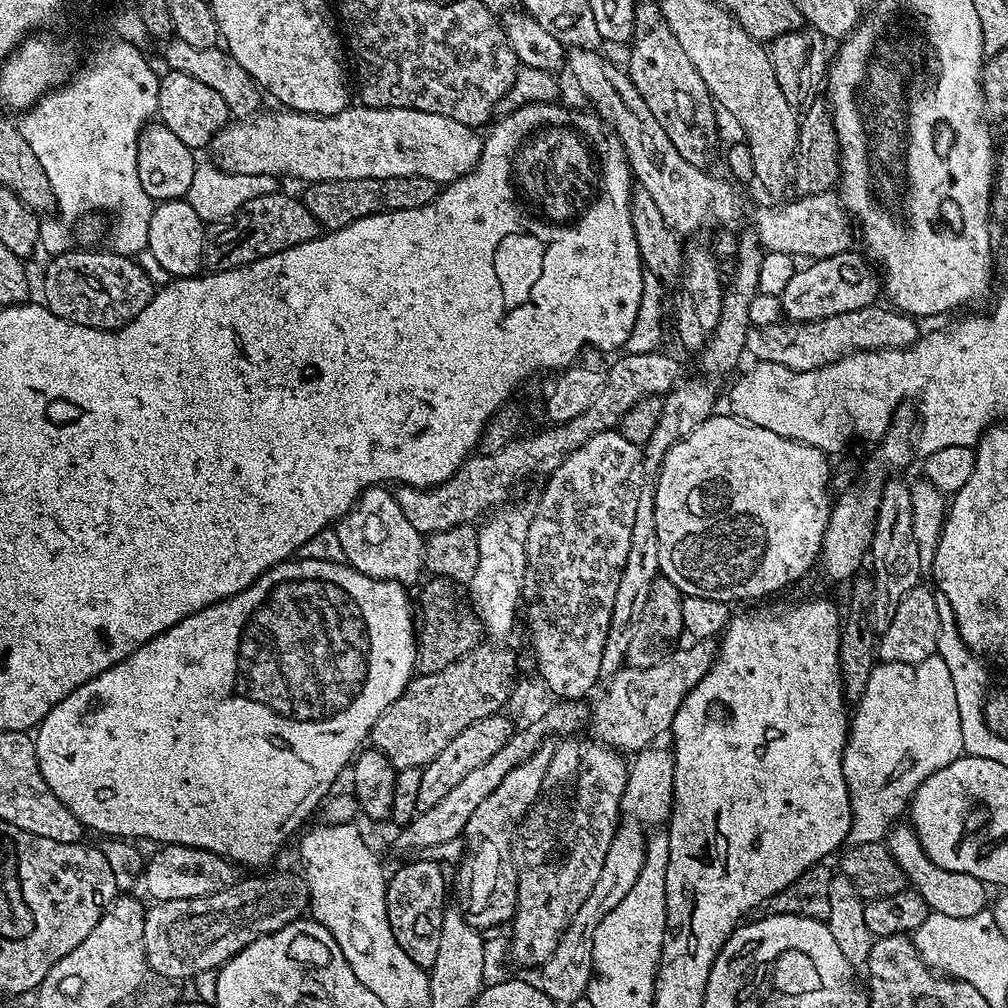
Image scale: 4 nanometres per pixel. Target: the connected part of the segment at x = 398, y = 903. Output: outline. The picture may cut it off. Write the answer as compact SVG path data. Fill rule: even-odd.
M413 859L413 864L404 864L396 873L387 877L386 914L390 922L390 930L394 930L394 938L398 946L415 962L419 968L431 970L438 956L438 946L446 936L446 919L444 920L444 872L445 869L434 861Z

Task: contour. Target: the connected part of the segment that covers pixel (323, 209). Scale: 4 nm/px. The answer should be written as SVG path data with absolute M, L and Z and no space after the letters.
M424 177L354 178L344 181L315 181L302 194L306 210L321 229L344 228L350 222L372 216L375 212L393 212L428 204L438 191L438 184Z

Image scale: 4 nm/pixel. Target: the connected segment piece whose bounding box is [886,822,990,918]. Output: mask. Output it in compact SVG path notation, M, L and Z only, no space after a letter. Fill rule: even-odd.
M897 823L887 833L886 843L898 866L904 872L907 883L915 888L918 894L922 894L929 909L938 914L950 914L950 918L970 918L974 914L985 911L990 900L990 896L984 893L987 892L986 885L970 874L951 872L936 864L928 855L915 827L905 824Z

